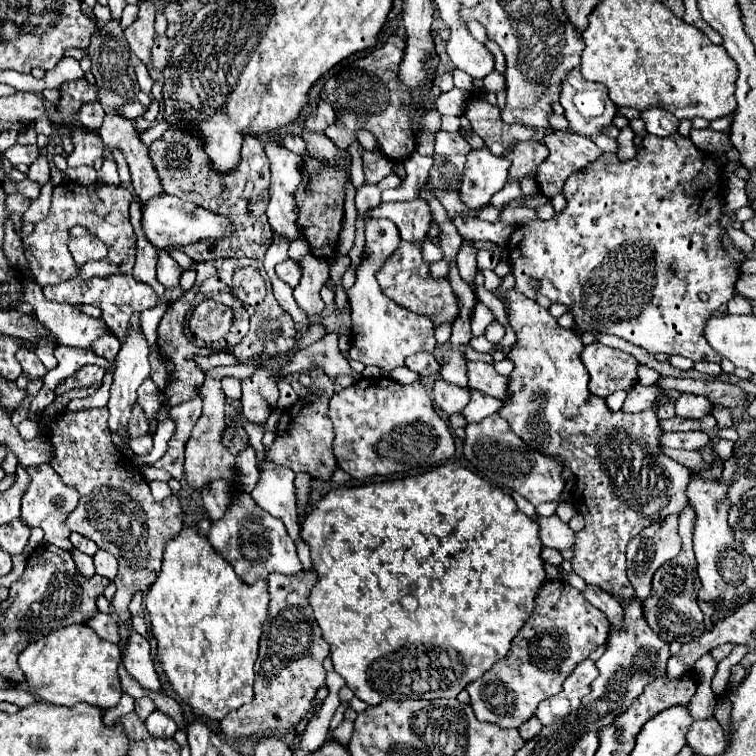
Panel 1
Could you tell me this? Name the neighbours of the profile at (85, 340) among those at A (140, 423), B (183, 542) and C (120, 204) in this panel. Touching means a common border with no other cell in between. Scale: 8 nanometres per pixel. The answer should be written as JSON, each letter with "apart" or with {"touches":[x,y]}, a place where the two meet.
{"A":"apart","B":"apart","C":{"touches":[35,280]}}

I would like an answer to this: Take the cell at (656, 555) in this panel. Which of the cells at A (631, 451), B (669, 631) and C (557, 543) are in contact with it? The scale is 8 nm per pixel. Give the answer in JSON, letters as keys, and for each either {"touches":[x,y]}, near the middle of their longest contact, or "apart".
{"A":{"touches":[628,543]},"B":{"touches":[667,560]},"C":"apart"}

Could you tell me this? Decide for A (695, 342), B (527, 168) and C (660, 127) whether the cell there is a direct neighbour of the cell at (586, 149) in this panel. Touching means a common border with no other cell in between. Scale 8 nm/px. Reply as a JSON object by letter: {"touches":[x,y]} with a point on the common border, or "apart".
{"A":{"touches":[580,170]},"B":{"touches":[545,156]},"C":"apart"}

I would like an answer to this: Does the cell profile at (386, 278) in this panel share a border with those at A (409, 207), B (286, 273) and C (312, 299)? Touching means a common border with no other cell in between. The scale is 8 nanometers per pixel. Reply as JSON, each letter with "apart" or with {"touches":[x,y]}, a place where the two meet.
{"A":{"touches":[411,243]},"B":"apart","C":"apart"}

